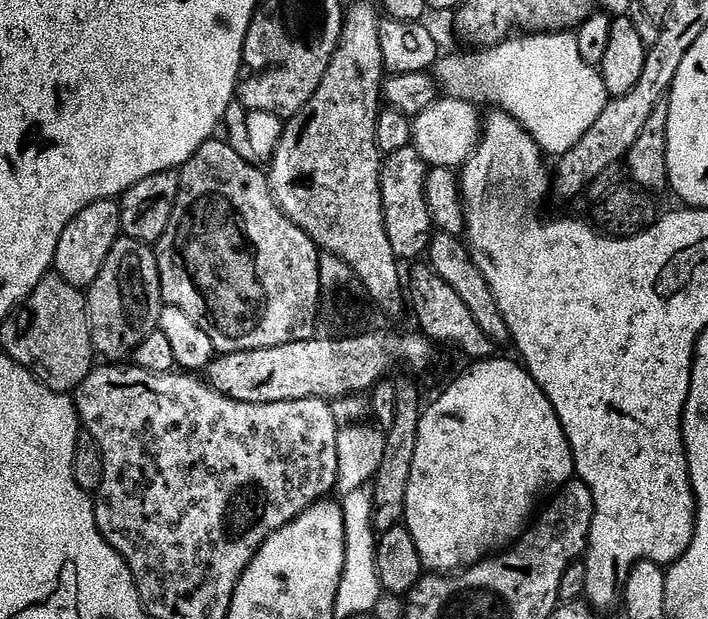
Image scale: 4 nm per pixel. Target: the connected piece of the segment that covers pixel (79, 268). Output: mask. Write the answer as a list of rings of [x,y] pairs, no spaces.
[[[115,199],[90,202],[73,218],[70,226],[62,230],[62,238],[58,238],[58,250],[54,261],[55,275],[60,276],[70,286],[86,290],[102,274],[102,266],[110,254],[110,250],[117,247],[121,239],[120,231],[120,205]]]

